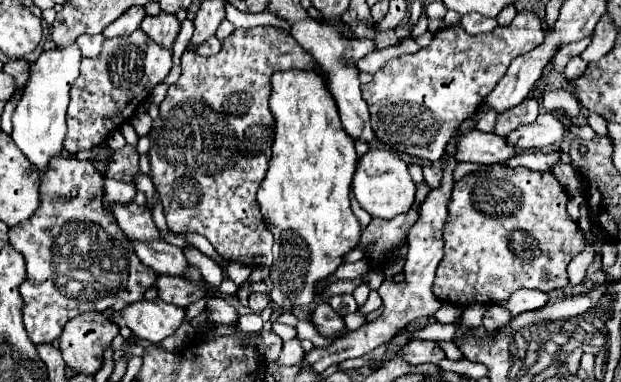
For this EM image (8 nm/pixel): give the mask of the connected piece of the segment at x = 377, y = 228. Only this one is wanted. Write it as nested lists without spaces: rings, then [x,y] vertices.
[[[426,182],[416,184],[416,202],[406,214],[398,214],[392,220],[372,218],[370,224],[362,230],[362,238],[358,248],[364,250],[364,260],[368,260],[370,268],[384,268],[384,262],[392,260],[392,252],[406,242],[408,230],[420,218],[420,204],[428,196],[430,186]]]

